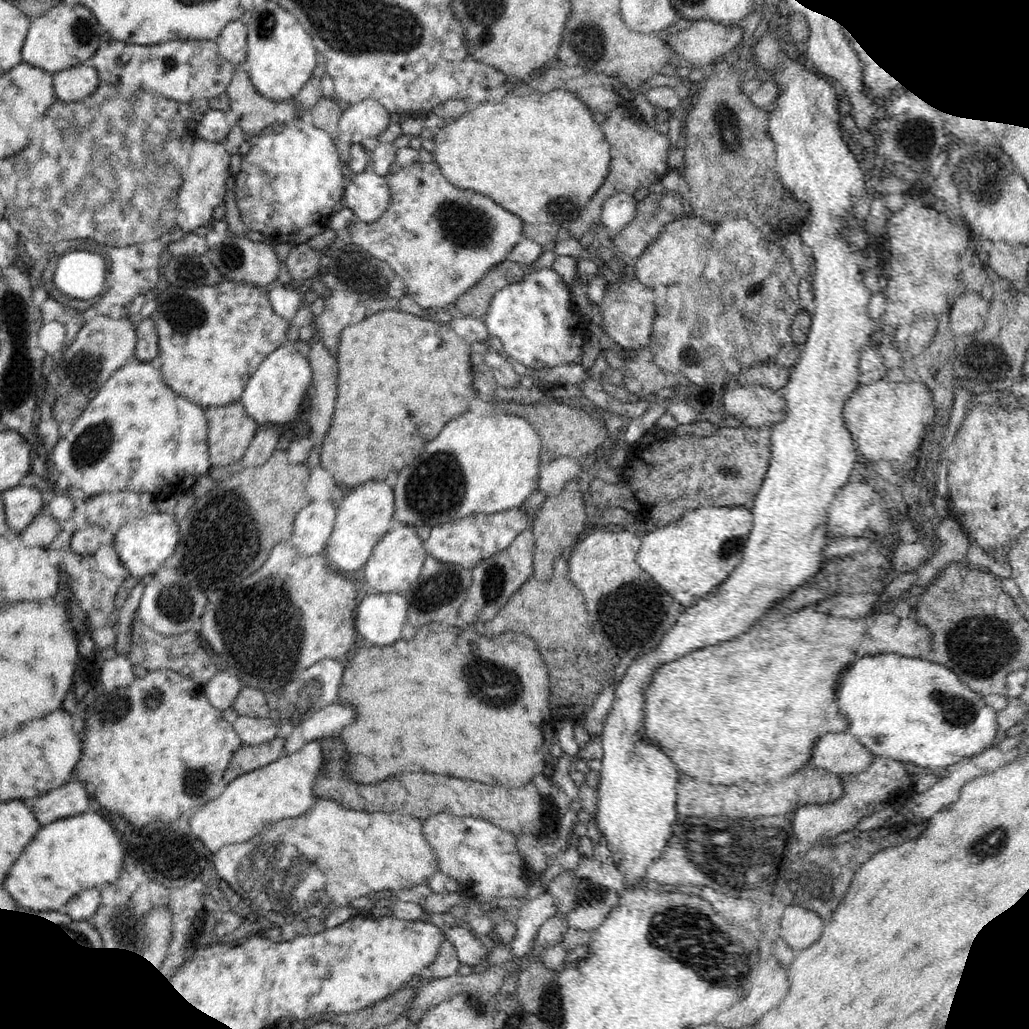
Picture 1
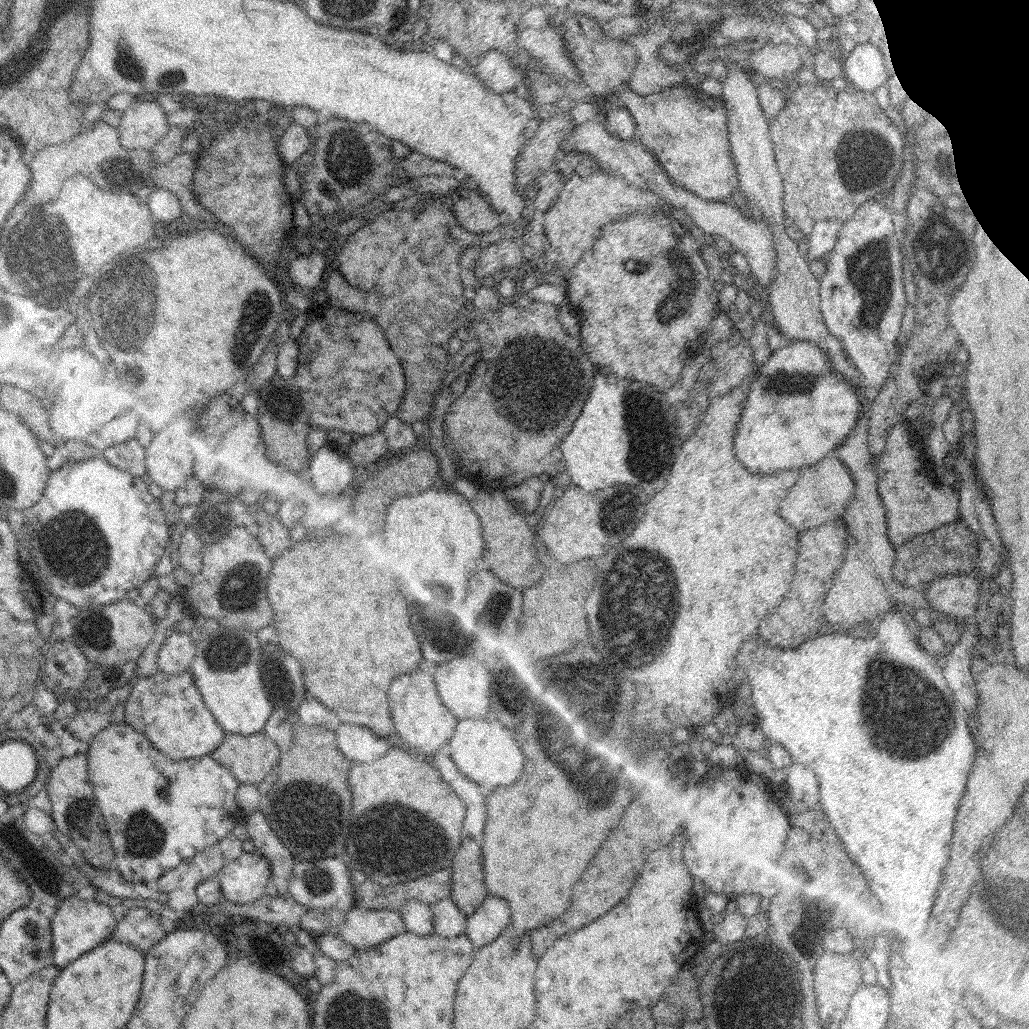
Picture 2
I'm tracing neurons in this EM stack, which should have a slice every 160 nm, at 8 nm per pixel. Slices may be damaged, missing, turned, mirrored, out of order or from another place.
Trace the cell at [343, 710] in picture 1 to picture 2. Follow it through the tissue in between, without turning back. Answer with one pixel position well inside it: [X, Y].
[482, 927]

